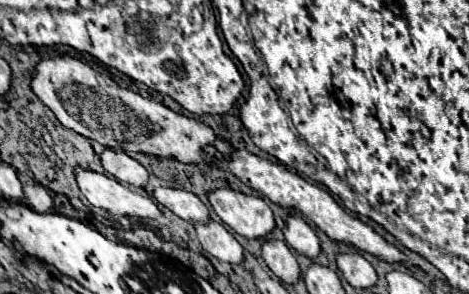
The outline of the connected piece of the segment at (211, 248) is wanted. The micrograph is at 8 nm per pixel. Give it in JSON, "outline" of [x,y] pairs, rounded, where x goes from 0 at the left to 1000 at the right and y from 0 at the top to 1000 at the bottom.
{"outline":[[[463,752],[416,759],[416,786],[420,786],[420,813],[424,813],[429,840],[446,867],[463,874],[467,888],[484,888],[484,895],[518,888],[518,840],[484,786],[484,772],[475,759],[463,759]]]}

